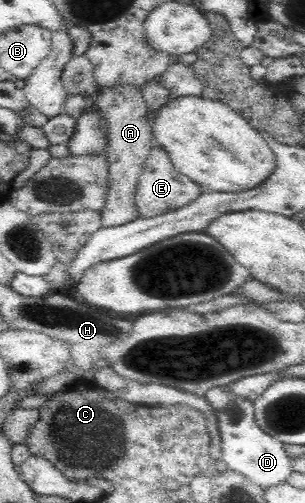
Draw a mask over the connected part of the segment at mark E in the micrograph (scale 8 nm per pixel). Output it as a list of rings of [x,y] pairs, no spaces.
[[[155,144],[154,150],[151,151],[151,155],[141,170],[139,182],[137,182],[137,192],[135,192],[137,215],[139,218],[153,218],[178,210],[196,200],[203,191],[204,189],[200,185],[193,183],[187,176],[179,173],[171,165],[169,155],[163,151],[163,147]]]

